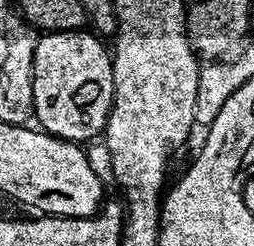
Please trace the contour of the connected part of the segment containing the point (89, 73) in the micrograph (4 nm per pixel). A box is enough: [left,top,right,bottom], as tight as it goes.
[32,30,114,146]

